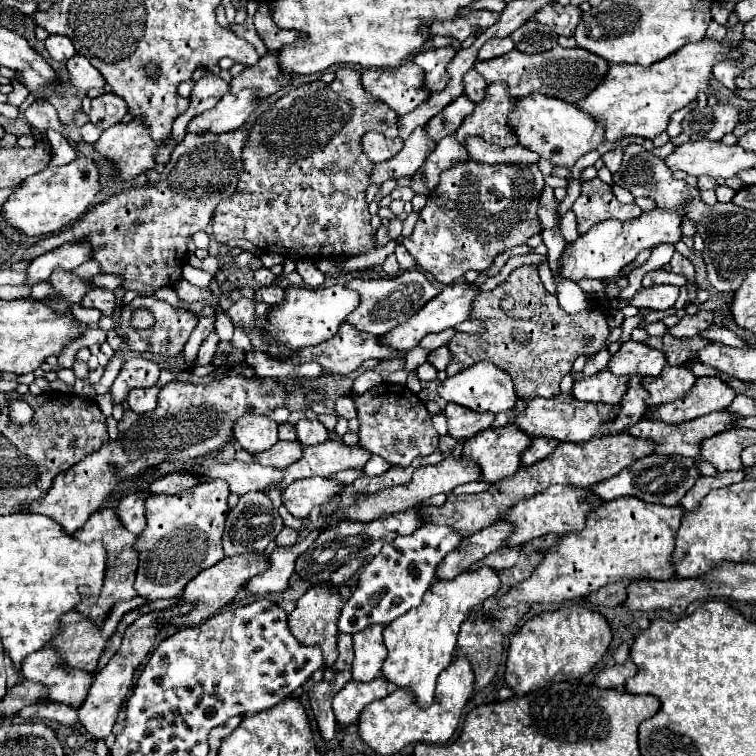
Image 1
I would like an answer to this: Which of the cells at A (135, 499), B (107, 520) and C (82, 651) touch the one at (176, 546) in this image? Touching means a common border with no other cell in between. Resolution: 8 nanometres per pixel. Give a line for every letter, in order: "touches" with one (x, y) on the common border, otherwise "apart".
A: touches (145, 514)
B: touches (137, 564)
C: touches (142, 597)

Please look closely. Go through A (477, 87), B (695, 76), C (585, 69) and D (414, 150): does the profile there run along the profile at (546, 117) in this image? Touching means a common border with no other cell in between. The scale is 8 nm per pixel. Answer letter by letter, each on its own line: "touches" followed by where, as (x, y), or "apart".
A: apart
B: touches (594, 117)
C: touches (547, 95)
D: apart

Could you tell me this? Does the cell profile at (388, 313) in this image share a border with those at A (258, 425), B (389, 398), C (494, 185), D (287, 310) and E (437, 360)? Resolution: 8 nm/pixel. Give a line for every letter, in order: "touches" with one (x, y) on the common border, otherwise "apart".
A: apart
B: apart
C: touches (429, 275)
D: touches (359, 298)
E: apart

